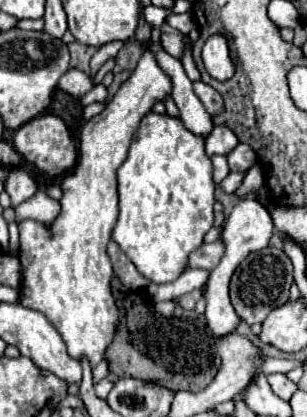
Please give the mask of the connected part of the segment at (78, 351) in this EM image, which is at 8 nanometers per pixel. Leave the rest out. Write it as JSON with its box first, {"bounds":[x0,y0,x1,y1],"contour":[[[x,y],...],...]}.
{"bounds":[19,52,171,366],"contour":[[[143,52],[143,58],[139,60],[137,68],[133,70],[131,78],[119,88],[119,92],[109,100],[101,114],[91,118],[81,128],[81,146],[79,146],[79,158],[77,164],[63,174],[61,178],[61,190],[63,196],[59,200],[61,212],[51,224],[41,224],[35,220],[23,220],[19,224],[21,232],[21,248],[19,248],[19,262],[23,268],[23,282],[19,292],[19,304],[31,310],[37,310],[47,316],[47,320],[57,328],[63,342],[67,344],[67,350],[73,358],[87,356],[91,366],[97,366],[103,360],[103,352],[109,346],[111,338],[115,336],[117,324],[119,324],[119,312],[113,302],[111,294],[111,260],[105,252],[107,242],[111,240],[111,230],[117,222],[117,178],[115,170],[119,164],[127,158],[129,144],[133,140],[135,130],[139,128],[141,118],[153,108],[157,100],[165,100],[165,96],[171,92],[171,80],[165,76],[165,72],[157,66],[151,52]]]}

